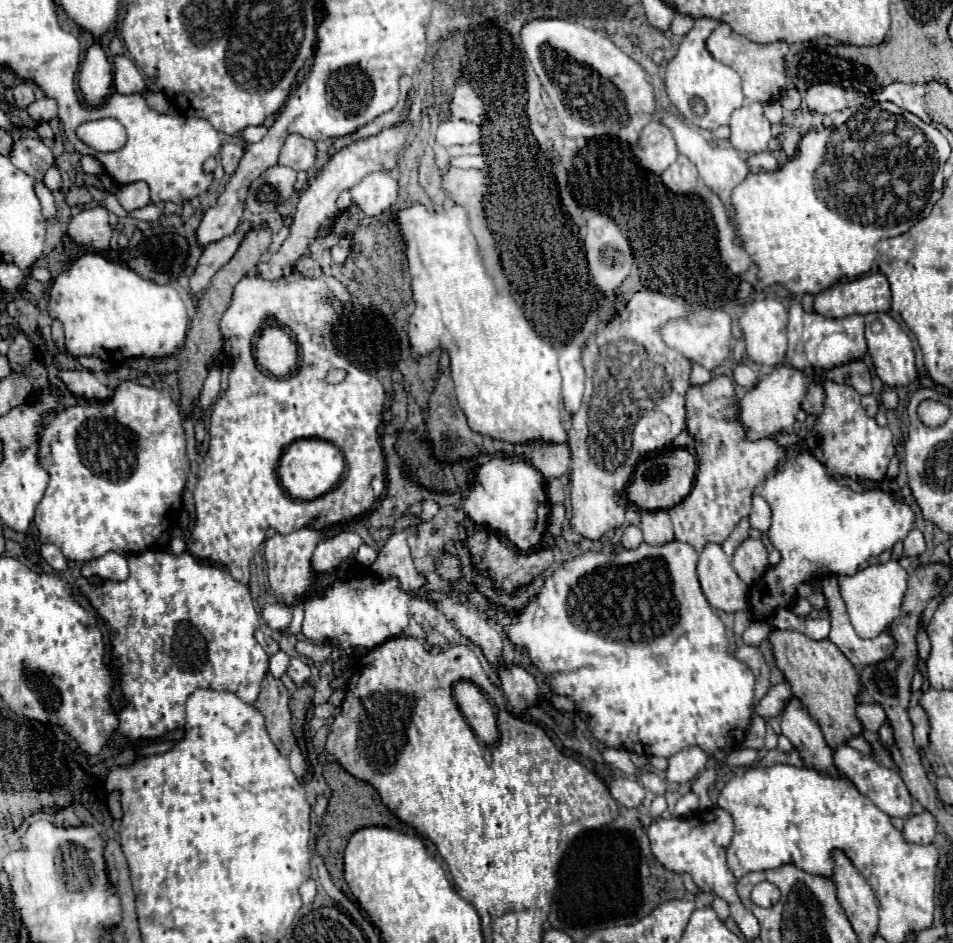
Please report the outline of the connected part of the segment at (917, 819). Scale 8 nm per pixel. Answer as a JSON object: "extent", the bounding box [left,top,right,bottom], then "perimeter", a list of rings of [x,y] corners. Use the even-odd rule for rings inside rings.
{"extent":[902,811,936,845],"perimeter":[[[928,811],[920,815],[910,815],[910,819],[906,819],[902,829],[902,835],[908,843],[920,843],[920,845],[932,843],[934,833],[936,833],[936,819]]]}

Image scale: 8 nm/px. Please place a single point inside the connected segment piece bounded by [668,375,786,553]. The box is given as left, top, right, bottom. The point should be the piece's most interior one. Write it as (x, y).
(729, 466)

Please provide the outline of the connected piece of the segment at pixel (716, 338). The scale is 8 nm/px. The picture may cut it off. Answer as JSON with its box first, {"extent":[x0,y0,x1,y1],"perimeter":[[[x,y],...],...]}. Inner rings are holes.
{"extent":[662,309,732,371],"perimeter":[[[692,309],[688,315],[670,319],[662,327],[662,339],[668,347],[680,351],[692,363],[702,365],[708,371],[714,371],[722,361],[730,355],[730,341],[732,341],[732,317],[722,309]]]}

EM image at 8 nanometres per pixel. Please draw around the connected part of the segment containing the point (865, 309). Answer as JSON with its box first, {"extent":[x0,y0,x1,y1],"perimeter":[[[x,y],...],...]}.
{"extent":[814,273,890,317],"perimeter":[[[870,273],[854,281],[836,283],[814,297],[814,311],[824,317],[890,311],[890,285],[882,273]]]}

